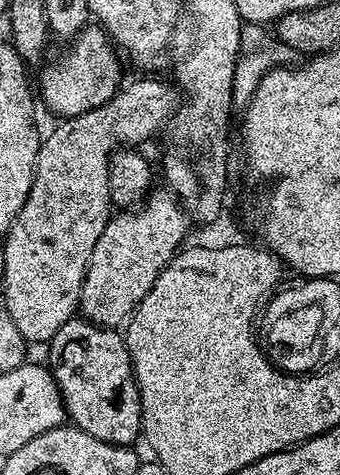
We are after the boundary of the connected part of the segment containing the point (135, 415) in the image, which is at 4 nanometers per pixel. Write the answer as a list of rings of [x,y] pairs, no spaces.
[[[75,318],[64,322],[48,344],[49,363],[69,423],[100,442],[137,445],[142,436],[142,403],[123,333]]]

